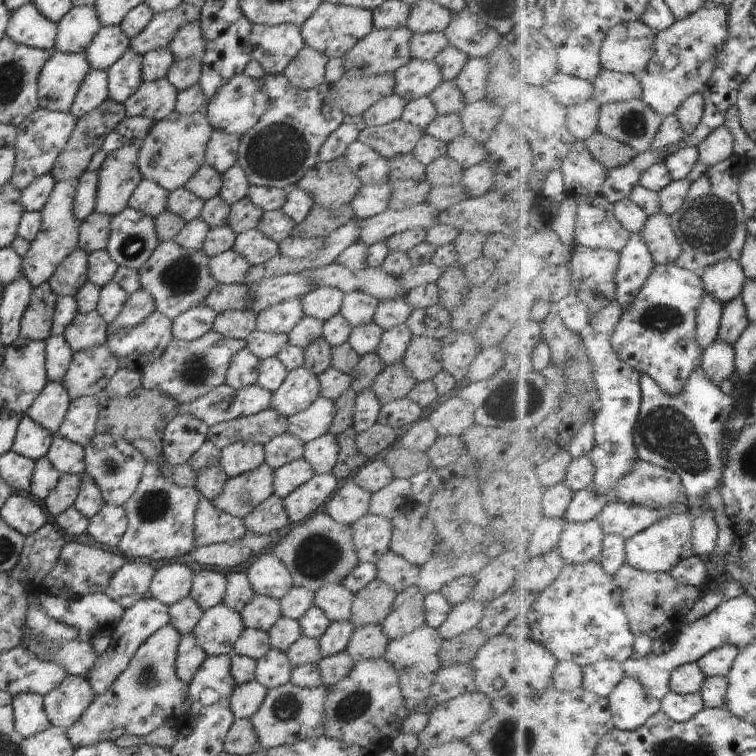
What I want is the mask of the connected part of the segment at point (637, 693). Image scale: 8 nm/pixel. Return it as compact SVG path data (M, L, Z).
M628 675L609 699L616 726L625 731L641 729L663 709L663 701L654 698L639 678Z

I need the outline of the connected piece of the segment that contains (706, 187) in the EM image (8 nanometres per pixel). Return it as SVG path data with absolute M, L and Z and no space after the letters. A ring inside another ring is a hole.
M735 154L710 170L693 184L686 205L671 216L674 230L684 246L678 266L690 269L702 277L706 270L724 260L742 260L745 246L749 240L749 215L745 203L740 198L740 182L744 173L746 157Z

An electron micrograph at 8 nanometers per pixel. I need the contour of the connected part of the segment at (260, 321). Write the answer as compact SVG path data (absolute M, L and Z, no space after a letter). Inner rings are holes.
M301 300L278 302L257 313L256 329L267 333L288 334L304 316Z

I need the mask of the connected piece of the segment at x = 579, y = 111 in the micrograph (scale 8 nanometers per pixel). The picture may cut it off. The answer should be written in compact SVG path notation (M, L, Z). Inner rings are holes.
M596 99L570 106L568 109L570 132L574 132L576 138L583 142L594 136L599 131L601 110L602 105Z

